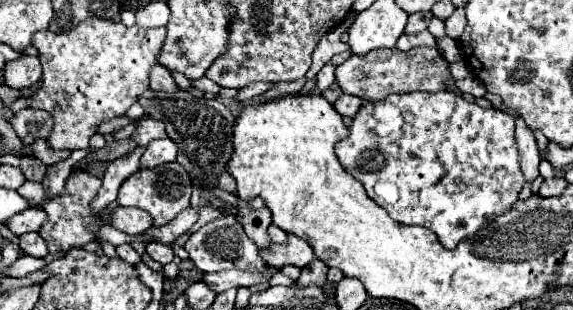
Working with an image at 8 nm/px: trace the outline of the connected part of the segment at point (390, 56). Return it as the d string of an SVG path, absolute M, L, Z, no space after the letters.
M413 47L409 51L393 49L375 49L367 55L351 55L345 63L335 69L335 77L343 93L361 97L363 101L383 101L391 93L413 93L429 91L439 93L455 85L455 77L449 71L449 61L443 57L439 47Z

